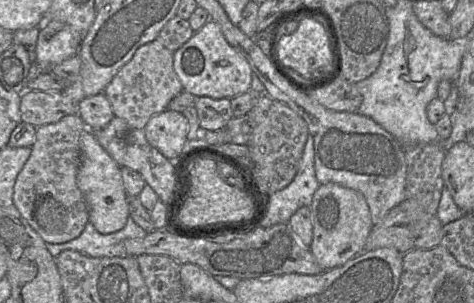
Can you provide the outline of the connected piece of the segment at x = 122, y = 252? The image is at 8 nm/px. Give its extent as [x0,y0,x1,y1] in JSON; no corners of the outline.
[46,216,147,258]

